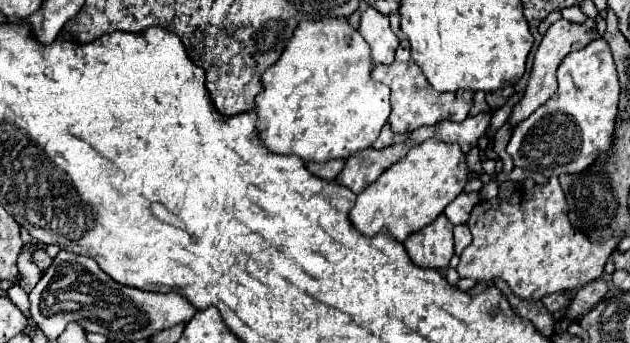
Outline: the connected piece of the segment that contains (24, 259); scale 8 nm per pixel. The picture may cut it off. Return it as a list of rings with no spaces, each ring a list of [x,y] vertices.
[[[28,246],[20,256],[18,256],[18,270],[20,270],[20,274],[24,276],[22,278],[22,288],[26,290],[26,292],[30,292],[36,284],[38,284],[38,280],[40,280],[40,270],[36,268],[36,264],[30,260],[30,256],[28,254],[32,254],[36,250],[36,246]]]

